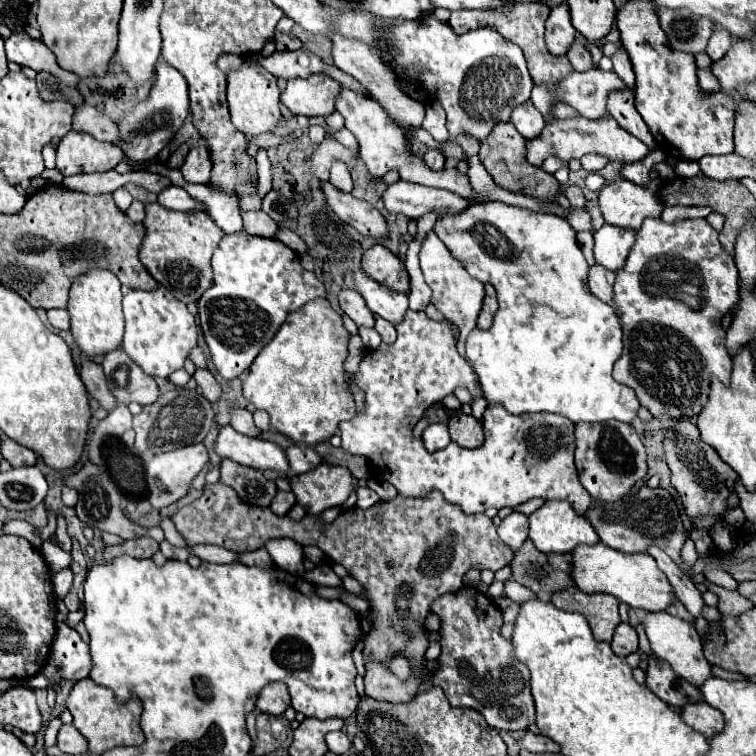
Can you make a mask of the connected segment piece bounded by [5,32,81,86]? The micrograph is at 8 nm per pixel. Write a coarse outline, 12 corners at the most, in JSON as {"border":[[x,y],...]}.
{"border":[[27,32],[5,40],[7,60],[77,86],[77,74],[65,72],[53,52]]}

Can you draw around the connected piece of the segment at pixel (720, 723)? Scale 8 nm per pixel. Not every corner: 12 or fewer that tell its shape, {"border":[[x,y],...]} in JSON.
{"border":[[707,702],[687,704],[683,718],[707,738],[723,732],[723,714]]}

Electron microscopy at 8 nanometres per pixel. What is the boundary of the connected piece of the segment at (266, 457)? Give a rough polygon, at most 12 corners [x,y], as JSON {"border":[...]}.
{"border":[[225,426],[215,450],[257,470],[289,472],[283,448]]}

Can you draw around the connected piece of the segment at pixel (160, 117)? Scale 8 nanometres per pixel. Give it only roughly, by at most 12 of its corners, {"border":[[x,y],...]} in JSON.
{"border":[[159,62],[119,122],[129,164],[149,162],[189,114],[185,76]]}

